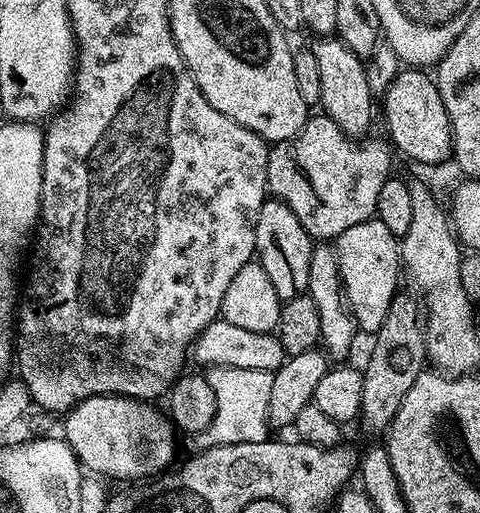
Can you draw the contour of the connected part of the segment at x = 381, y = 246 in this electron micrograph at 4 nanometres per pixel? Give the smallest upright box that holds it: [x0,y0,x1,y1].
[336,219,400,334]

